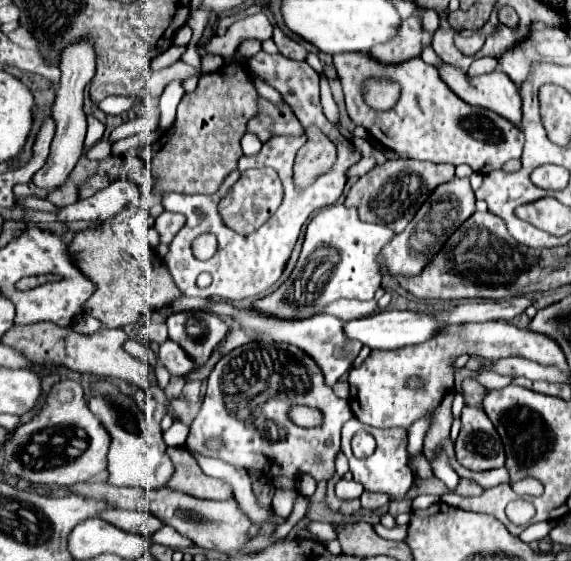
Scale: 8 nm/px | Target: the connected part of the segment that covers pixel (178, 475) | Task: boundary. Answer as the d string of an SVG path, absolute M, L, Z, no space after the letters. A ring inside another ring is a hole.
M178 446L174 448L174 480L170 480L170 488L178 490L178 492L186 492L190 496L198 496L202 498L202 494L206 494L206 498L210 500L224 500L232 496L232 488L216 478L206 476L200 466L196 464L194 456Z

